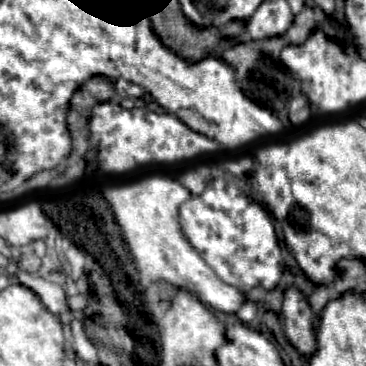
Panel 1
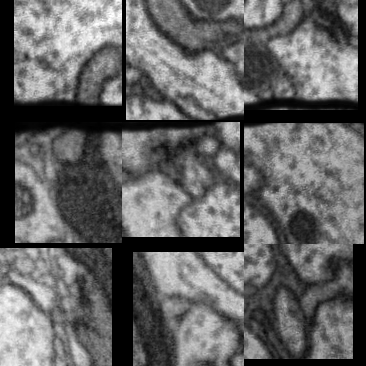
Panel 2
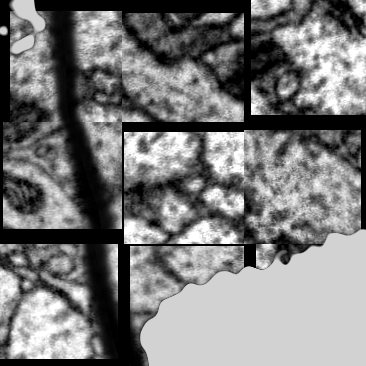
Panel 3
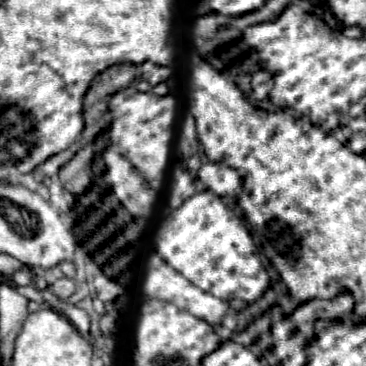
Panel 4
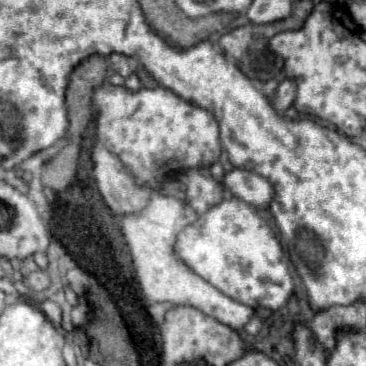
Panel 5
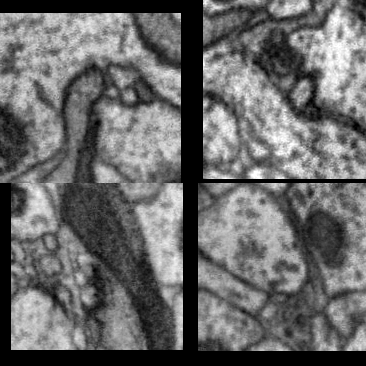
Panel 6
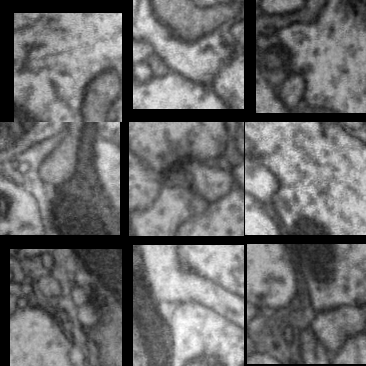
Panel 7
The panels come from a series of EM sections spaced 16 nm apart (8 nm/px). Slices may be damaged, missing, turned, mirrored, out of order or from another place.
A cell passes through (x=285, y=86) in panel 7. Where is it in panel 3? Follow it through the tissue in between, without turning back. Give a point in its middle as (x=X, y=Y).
(x=286, y=88)

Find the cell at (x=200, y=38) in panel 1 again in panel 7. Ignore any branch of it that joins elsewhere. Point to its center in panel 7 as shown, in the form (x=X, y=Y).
(x=187, y=22)

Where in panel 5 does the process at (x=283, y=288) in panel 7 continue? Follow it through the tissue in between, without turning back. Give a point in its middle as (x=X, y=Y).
(x=233, y=248)

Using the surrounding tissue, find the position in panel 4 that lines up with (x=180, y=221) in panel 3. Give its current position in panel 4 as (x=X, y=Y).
(x=180, y=196)

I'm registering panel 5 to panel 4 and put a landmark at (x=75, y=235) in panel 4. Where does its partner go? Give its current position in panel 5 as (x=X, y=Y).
(x=51, y=228)

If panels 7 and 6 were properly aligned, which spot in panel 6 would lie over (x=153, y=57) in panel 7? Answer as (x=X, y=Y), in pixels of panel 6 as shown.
(x=139, y=83)

